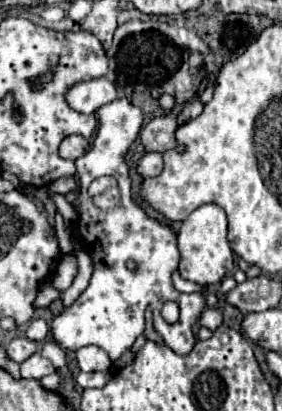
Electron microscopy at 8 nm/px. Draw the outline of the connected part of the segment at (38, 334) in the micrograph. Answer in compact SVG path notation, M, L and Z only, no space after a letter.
M34 319L26 331L26 337L32 341L44 341L48 335L48 323L44 319Z

